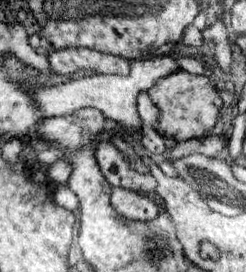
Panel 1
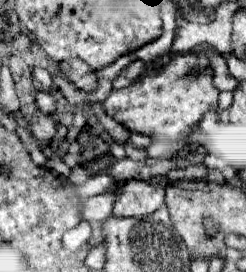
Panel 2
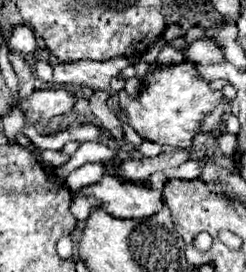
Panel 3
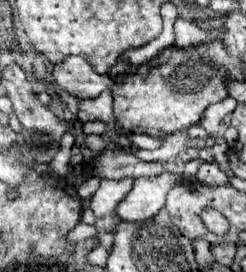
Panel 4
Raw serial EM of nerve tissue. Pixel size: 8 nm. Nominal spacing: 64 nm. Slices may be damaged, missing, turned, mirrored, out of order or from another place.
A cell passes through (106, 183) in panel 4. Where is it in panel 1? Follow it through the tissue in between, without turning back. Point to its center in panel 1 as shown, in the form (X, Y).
(63, 196)

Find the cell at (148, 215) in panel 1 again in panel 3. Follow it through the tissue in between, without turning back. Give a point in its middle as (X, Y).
(123, 200)

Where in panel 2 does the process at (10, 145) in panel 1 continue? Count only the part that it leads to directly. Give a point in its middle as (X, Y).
(8, 99)

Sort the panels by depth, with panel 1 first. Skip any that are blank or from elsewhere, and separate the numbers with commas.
1, 3, 2, 4

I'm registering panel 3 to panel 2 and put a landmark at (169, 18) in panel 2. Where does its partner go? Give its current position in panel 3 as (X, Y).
(165, 18)

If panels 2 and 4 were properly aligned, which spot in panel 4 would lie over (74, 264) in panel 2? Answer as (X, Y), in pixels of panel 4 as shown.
(73, 262)

